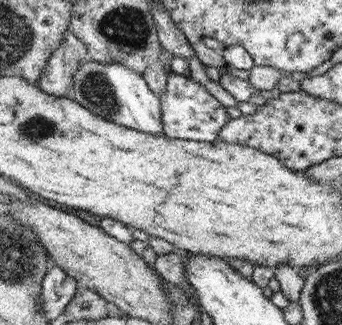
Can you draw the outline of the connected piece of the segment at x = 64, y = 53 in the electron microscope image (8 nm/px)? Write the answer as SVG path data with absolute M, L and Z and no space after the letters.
M68 29L63 34L61 45L51 53L47 65L38 80L39 88L49 95L57 97L69 96L73 91L75 71L80 63L88 58L87 46Z

